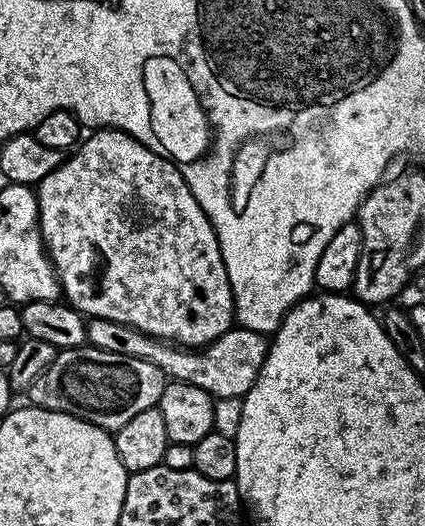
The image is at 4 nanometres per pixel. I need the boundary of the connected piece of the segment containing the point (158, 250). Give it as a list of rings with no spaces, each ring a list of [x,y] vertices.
[[[97,128],[90,134],[93,135],[90,138],[88,135],[62,161],[61,166],[55,168],[55,172],[51,172],[51,176],[38,182],[35,187],[39,204],[41,240],[45,243],[49,258],[53,262],[53,269],[57,272],[57,281],[61,283],[61,294],[64,301],[89,318],[115,320],[119,324],[127,324],[144,334],[150,334],[152,338],[160,338],[186,348],[205,346],[208,342],[213,342],[219,336],[223,336],[223,332],[227,332],[235,322],[233,293],[231,292],[231,284],[227,280],[227,268],[223,264],[219,240],[215,236],[213,225],[209,223],[209,218],[199,204],[199,200],[195,200],[191,188],[168,158],[151,152],[151,148],[147,148],[127,132]]]

